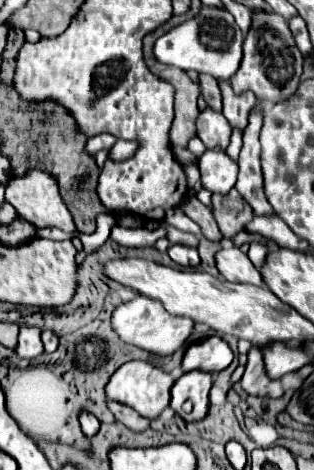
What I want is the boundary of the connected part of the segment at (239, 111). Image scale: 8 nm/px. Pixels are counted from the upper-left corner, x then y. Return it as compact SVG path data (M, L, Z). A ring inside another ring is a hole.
M219 82L219 88L221 88L221 94L223 94L223 116L229 120L231 126L245 128L247 116L257 102L255 94L251 94L251 92L235 94L229 82Z

